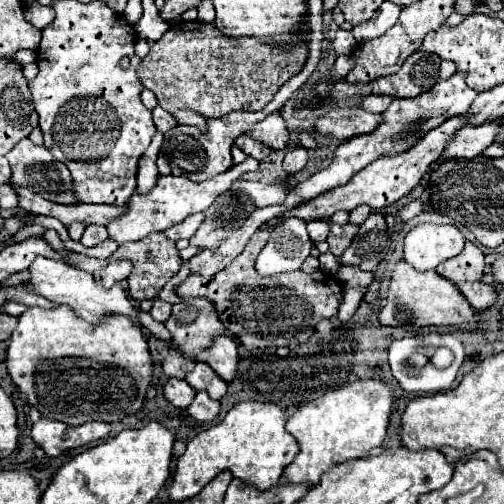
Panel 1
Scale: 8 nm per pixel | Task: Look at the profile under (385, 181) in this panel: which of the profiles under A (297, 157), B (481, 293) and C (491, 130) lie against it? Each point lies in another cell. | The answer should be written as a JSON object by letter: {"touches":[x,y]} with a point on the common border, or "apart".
{"A":"apart","B":"apart","C":{"touches":[450,141]}}

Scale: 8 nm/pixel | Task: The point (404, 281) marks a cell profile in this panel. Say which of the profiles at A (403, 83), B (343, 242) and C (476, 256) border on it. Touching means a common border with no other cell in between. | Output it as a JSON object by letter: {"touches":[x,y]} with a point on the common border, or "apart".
{"A":"apart","B":"apart","C":{"touches":[444,277]}}

